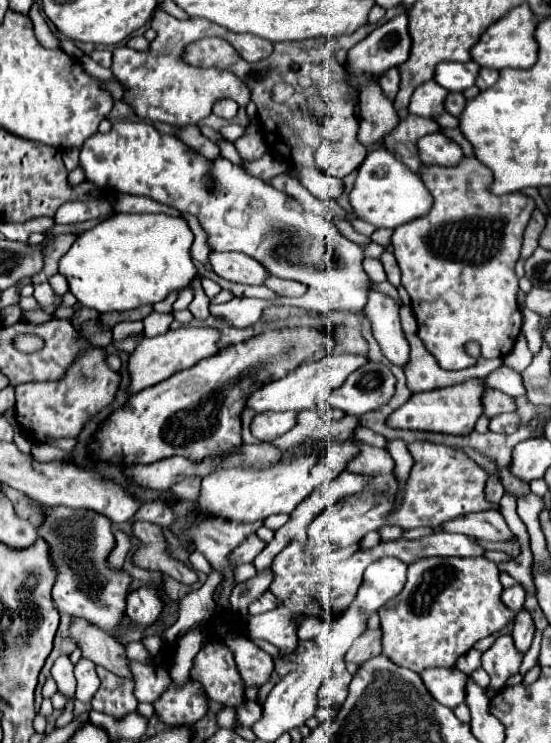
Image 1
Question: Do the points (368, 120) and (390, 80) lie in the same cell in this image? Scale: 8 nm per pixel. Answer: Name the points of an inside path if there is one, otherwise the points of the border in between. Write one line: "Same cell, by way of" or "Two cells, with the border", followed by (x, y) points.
Two cells, with the border (378, 81), (379, 86), (382, 88), (383, 94), (389, 100), (393, 101)

